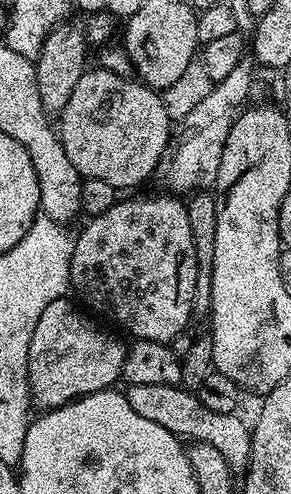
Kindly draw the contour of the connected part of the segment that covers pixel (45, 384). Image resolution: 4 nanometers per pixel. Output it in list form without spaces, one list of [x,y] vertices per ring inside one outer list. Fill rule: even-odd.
[[[69,298],[51,302],[43,310],[29,347],[29,394],[38,409],[62,408],[81,396],[103,392],[122,379],[126,349],[113,336],[96,328],[81,312],[73,309]]]

